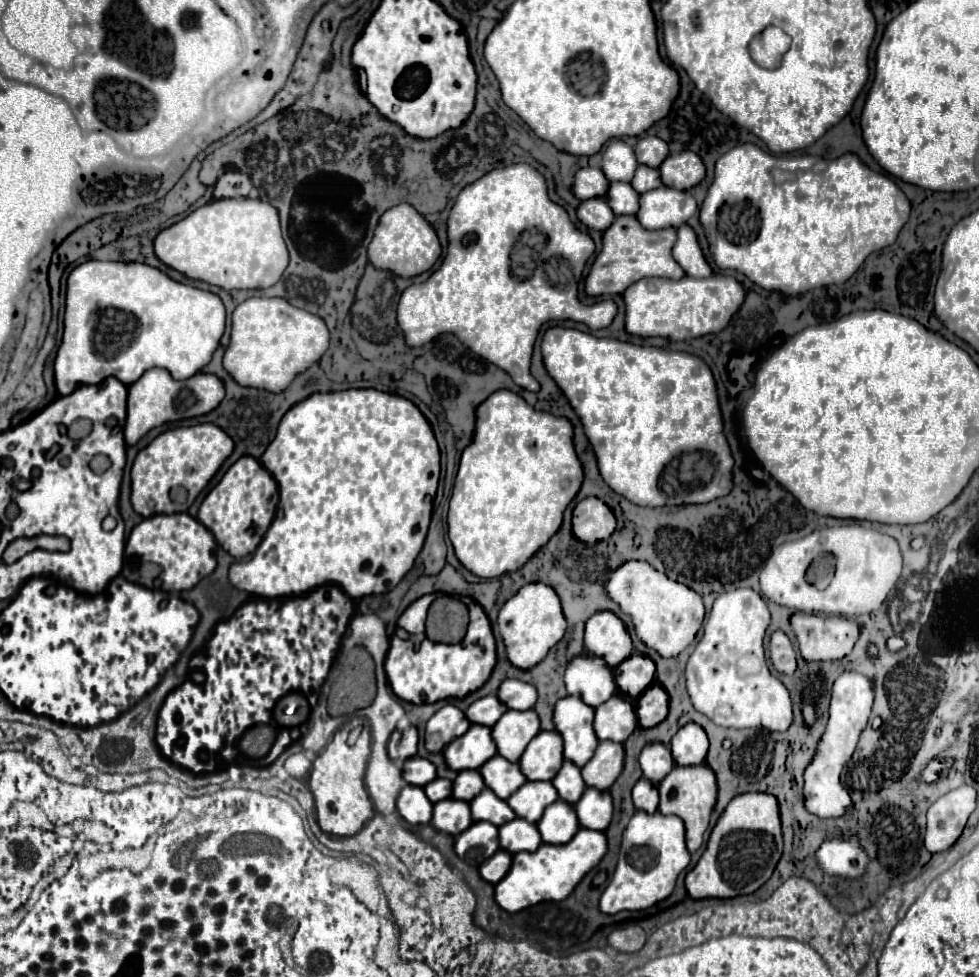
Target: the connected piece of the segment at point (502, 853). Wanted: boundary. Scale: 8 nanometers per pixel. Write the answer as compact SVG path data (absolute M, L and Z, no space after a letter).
M499 849L499 853L495 853L495 857L491 857L491 861L485 861L481 865L481 877L489 883L499 883L505 875L507 875L507 869L511 867L511 859L513 855L507 853L505 849Z

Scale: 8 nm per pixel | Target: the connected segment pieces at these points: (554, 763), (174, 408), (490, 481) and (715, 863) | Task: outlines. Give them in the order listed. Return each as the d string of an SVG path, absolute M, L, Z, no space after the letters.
M539 731L519 759L529 781L551 781L563 765L563 739L557 731Z
M149 369L139 381L129 387L127 421L125 421L125 441L135 445L147 431L169 421L199 417L209 413L223 399L223 381L211 373L197 373L185 381L175 381L167 369Z
M495 391L477 409L473 443L463 451L449 503L449 539L457 559L483 579L517 571L561 527L563 511L583 483L583 467L573 449L573 425L565 417L535 411L513 391Z
M743 793L729 801L713 827L707 849L699 863L687 873L685 887L693 899L737 897L757 891L773 873L783 853L779 803L769 793Z

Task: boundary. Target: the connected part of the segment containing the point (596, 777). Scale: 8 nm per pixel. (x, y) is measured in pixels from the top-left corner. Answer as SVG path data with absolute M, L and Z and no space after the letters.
M599 741L595 755L581 769L587 787L595 787L599 791L609 789L623 771L623 759L625 759L623 743Z

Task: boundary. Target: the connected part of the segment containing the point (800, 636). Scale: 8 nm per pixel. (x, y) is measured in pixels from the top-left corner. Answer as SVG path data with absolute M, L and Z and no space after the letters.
M793 613L791 627L805 661L833 661L851 653L859 625L845 617Z

